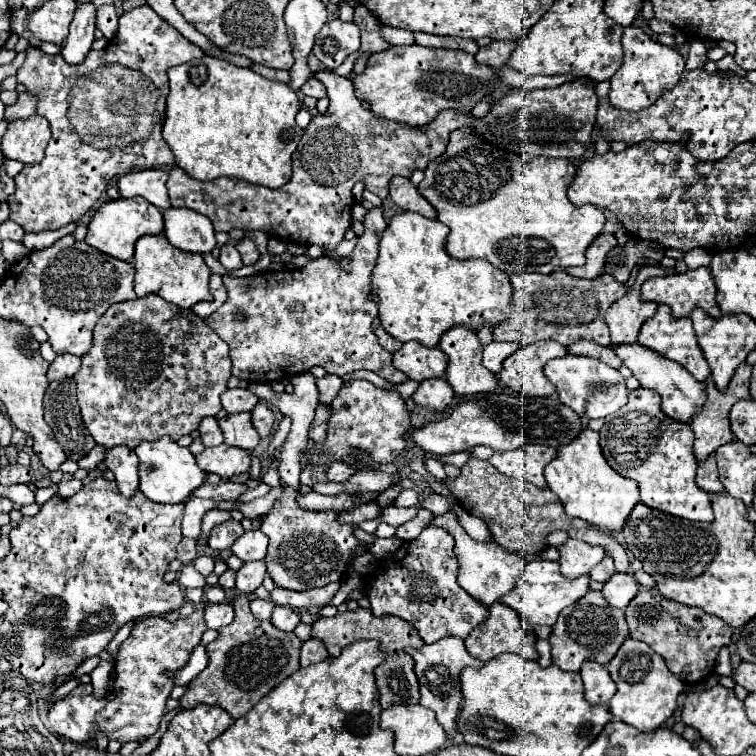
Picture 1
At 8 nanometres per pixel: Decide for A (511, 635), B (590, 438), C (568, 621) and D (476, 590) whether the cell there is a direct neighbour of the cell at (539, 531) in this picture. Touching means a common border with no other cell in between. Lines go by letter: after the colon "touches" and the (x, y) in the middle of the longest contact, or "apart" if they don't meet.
A: apart
B: touches (563, 507)
C: apart
D: touches (508, 549)

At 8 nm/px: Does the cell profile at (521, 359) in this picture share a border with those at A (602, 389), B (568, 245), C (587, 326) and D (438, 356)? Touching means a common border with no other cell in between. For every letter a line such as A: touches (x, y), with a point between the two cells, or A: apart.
A: touches (547, 377)
B: apart
C: touches (546, 340)
D: apart

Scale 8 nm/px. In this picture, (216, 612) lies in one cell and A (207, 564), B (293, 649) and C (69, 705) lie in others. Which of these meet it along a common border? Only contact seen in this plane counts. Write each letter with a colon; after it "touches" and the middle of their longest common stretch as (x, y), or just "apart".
A: apart
B: touches (233, 618)
C: touches (204, 617)

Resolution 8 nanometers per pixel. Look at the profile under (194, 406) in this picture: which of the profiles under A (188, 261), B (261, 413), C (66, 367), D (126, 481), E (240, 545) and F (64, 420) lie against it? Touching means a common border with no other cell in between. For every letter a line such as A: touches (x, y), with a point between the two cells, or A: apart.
A: touches (164, 299)
B: apart
C: touches (79, 368)
D: touches (120, 445)
E: apart
F: touches (80, 413)

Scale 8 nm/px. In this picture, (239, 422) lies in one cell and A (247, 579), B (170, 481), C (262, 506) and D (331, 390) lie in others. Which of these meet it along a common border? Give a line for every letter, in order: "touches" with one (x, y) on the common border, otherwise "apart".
A: apart
B: apart
C: apart
D: apart

